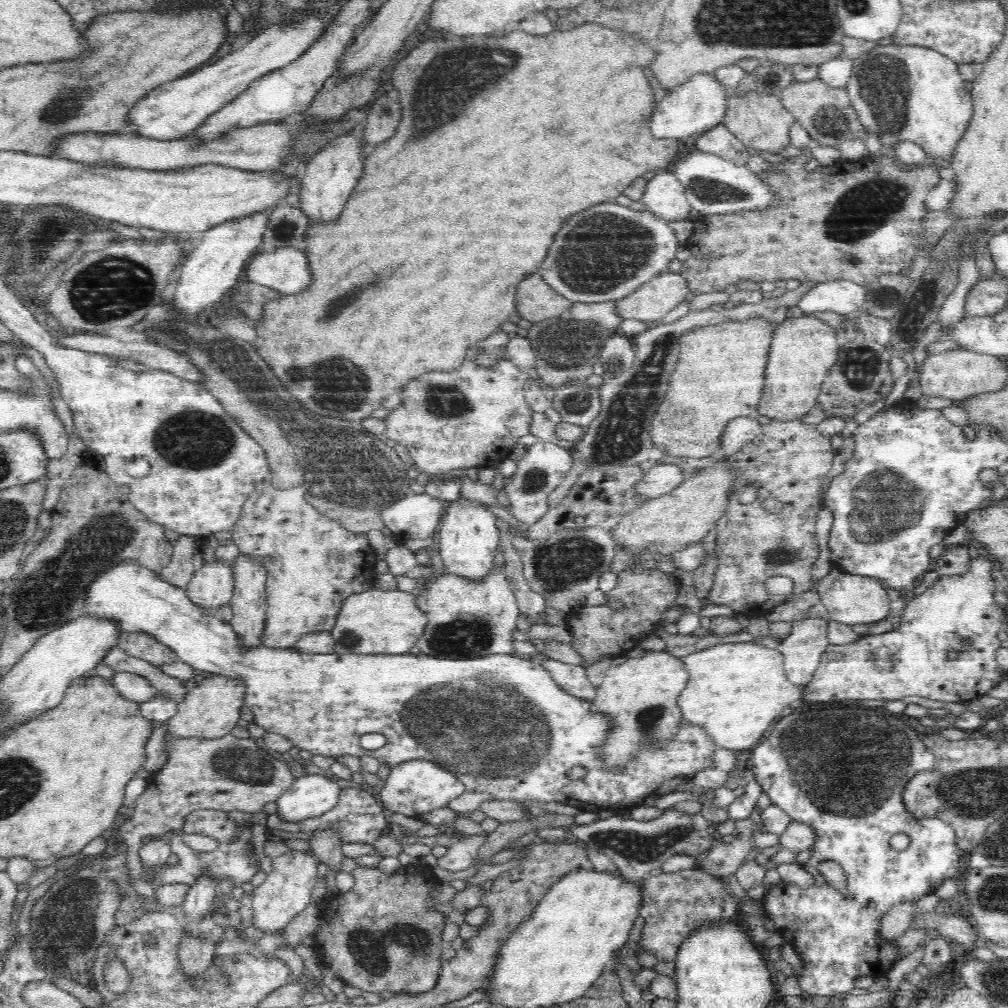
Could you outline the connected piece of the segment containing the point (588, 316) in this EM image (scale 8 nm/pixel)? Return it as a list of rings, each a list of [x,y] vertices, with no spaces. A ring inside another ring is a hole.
[[[616,301],[574,302],[566,314],[580,322],[589,322],[608,331],[619,332],[624,318],[616,311]]]

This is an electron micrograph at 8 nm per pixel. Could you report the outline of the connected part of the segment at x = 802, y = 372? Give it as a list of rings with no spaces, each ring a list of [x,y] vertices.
[[[816,317],[789,318],[774,329],[766,366],[764,392],[758,406],[760,416],[778,421],[799,419],[819,406],[818,396],[829,371],[836,365],[841,331]]]

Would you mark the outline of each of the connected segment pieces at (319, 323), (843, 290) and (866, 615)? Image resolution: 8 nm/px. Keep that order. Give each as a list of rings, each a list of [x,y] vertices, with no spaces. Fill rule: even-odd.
[[[588,23],[572,30],[553,30],[550,34],[540,36],[524,31],[512,31],[507,34],[499,31],[488,35],[470,35],[466,38],[457,38],[457,40],[456,44],[450,44],[440,34],[436,40],[422,42],[416,50],[410,52],[410,56],[406,56],[406,60],[401,60],[395,66],[392,74],[393,86],[399,91],[401,105],[401,120],[396,133],[392,135],[392,138],[380,142],[367,154],[362,176],[352,190],[348,204],[346,204],[342,216],[338,218],[338,222],[328,224],[328,226],[318,224],[310,230],[310,236],[306,242],[308,244],[306,254],[310,260],[314,284],[304,294],[282,296],[280,300],[268,302],[264,306],[264,312],[266,312],[264,320],[262,320],[264,324],[256,326],[256,330],[258,330],[256,350],[260,352],[260,356],[272,368],[272,372],[282,380],[286,390],[296,400],[300,400],[302,406],[306,406],[308,410],[312,410],[316,414],[334,416],[337,419],[354,420],[354,418],[358,418],[359,421],[362,421],[370,418],[370,414],[382,404],[382,400],[386,396],[390,396],[392,392],[398,392],[398,388],[404,388],[404,384],[408,384],[420,374],[424,374],[428,370],[446,370],[446,366],[448,366],[448,372],[456,370],[464,362],[466,348],[472,346],[470,342],[476,343],[491,336],[515,311],[516,284],[520,280],[524,280],[524,276],[540,270],[540,264],[544,262],[548,248],[554,242],[556,232],[562,228],[562,224],[572,214],[582,212],[600,202],[614,200],[636,178],[643,177],[650,170],[670,166],[678,156],[678,140],[658,140],[650,132],[650,116],[652,116],[656,104],[630,104],[630,98],[640,98],[640,94],[650,96],[650,88],[644,86],[644,84],[650,84],[646,80],[648,70],[644,70],[644,74],[638,74],[638,76],[632,74],[630,78],[618,78],[618,74],[616,74],[618,70],[634,72],[634,66],[648,68],[654,62],[656,52],[648,48],[646,44],[642,44],[640,38],[632,38],[629,33],[626,34],[626,31],[616,32],[616,30],[608,30],[605,26],[596,23]],[[500,140],[538,140],[538,142],[500,142]],[[428,186],[434,186],[434,190],[428,192],[426,190]],[[508,206],[510,208],[524,206],[524,208],[528,208],[528,212],[526,210],[524,212],[506,210]],[[484,268],[488,270],[486,276],[482,274]],[[482,280],[486,280],[486,282],[490,280],[492,290],[482,290],[480,286],[474,288],[476,282],[482,282]],[[326,368],[328,368],[328,372],[336,372],[334,382],[338,382],[338,384],[322,384],[320,372],[326,372]],[[320,390],[322,392],[334,390],[334,392],[328,396],[318,396]]]
[[[829,280],[816,283],[797,302],[805,314],[812,312],[836,312],[845,315],[860,312],[866,304],[866,286],[850,280]]]
[[[842,573],[830,586],[830,588],[821,594],[822,602],[827,608],[829,619],[842,622],[844,624],[872,624],[882,621],[890,615],[890,598],[886,587],[876,578],[870,578],[854,574]]]

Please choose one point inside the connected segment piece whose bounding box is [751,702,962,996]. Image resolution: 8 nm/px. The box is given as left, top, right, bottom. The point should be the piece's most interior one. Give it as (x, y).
(841, 770)

